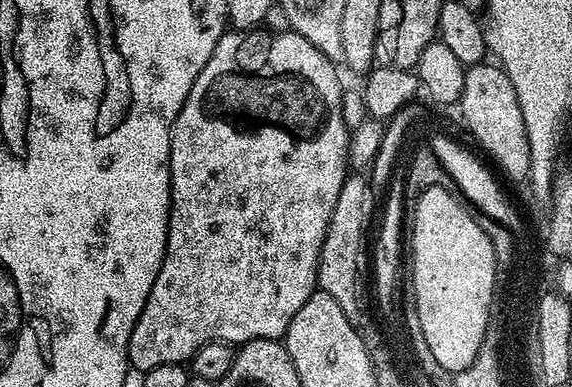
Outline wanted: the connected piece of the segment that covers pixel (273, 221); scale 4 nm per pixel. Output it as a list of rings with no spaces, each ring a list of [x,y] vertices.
[[[254,28],[245,33],[226,32],[222,34],[219,44],[215,44],[215,52],[211,52],[211,60],[207,60],[207,64],[203,64],[203,72],[199,72],[199,76],[195,80],[195,84],[187,96],[187,100],[183,104],[183,108],[175,120],[173,131],[171,132],[171,152],[169,153],[169,235],[167,236],[167,248],[163,256],[163,264],[159,268],[159,276],[155,276],[155,284],[147,296],[147,304],[143,308],[143,312],[139,316],[135,328],[131,332],[131,340],[129,341],[129,364],[134,370],[147,371],[151,368],[159,368],[159,364],[175,364],[176,362],[182,364],[188,363],[195,351],[199,348],[203,348],[203,344],[207,344],[208,342],[244,344],[246,342],[253,342],[257,338],[284,339],[287,328],[295,316],[295,312],[299,312],[299,308],[303,308],[303,304],[307,304],[307,300],[313,295],[314,290],[318,289],[317,265],[319,264],[321,249],[323,248],[323,240],[327,236],[331,212],[335,212],[335,200],[339,200],[339,192],[343,188],[347,177],[347,167],[350,165],[349,136],[351,127],[345,123],[345,117],[343,116],[343,108],[341,107],[343,83],[337,79],[337,70],[333,67],[336,66],[334,59],[327,57],[323,52],[319,52],[319,48],[315,48],[315,44],[311,44],[301,34],[296,32],[288,33],[289,34],[268,34],[265,28]]]

